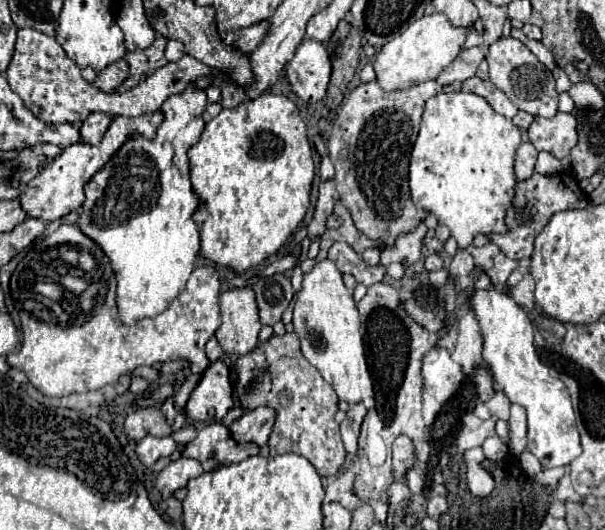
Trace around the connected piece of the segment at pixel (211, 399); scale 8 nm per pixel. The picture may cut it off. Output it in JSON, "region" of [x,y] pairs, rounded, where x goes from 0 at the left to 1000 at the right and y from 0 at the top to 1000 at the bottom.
{"region":[[[369,681],[349,685],[336,700],[326,730],[319,734],[306,764],[309,791],[319,798],[365,794],[369,783],[385,768],[382,742],[379,692]]]}

